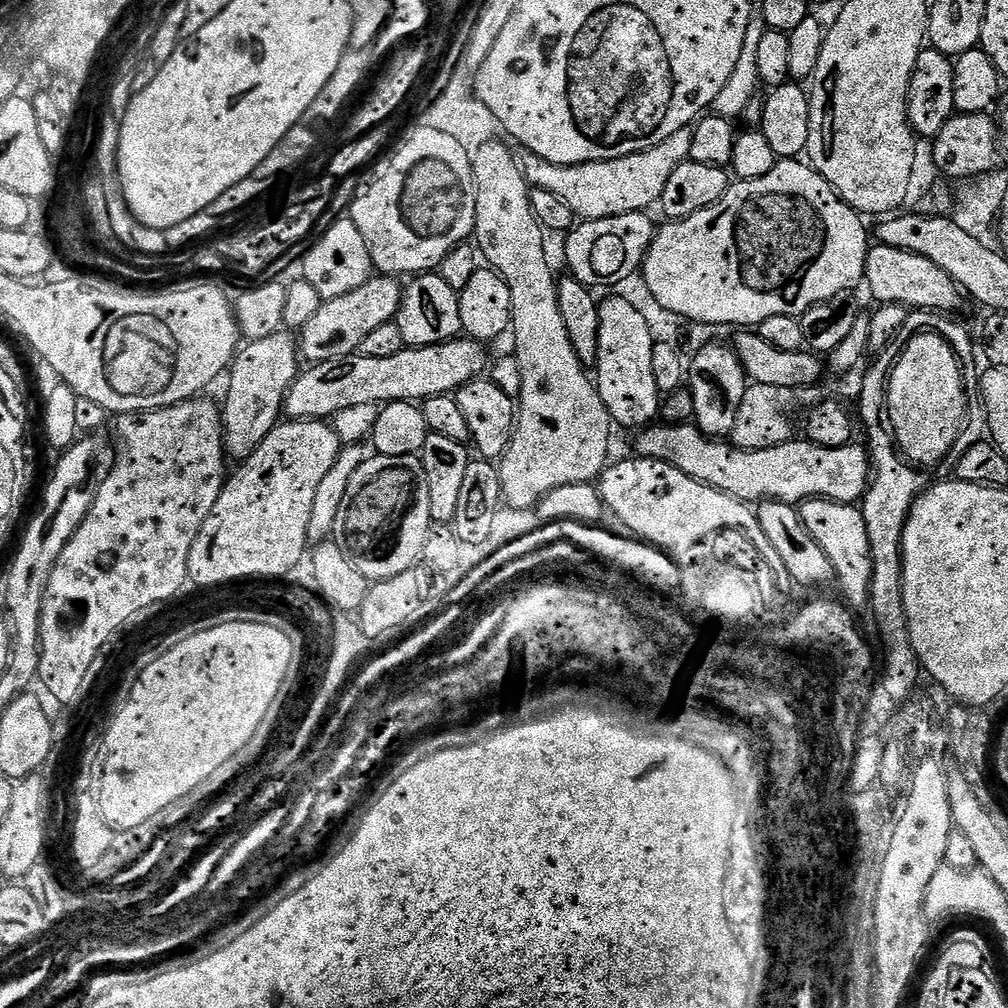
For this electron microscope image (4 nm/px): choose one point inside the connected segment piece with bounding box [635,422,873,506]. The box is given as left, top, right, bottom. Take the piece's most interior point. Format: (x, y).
(798, 470)

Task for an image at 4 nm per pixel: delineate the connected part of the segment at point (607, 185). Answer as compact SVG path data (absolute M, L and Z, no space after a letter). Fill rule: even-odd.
M691 127L683 128L678 130L678 134L666 138L666 142L662 142L657 148L647 148L613 160L585 164L555 164L546 162L546 158L540 158L529 148L520 148L516 152L516 161L532 188L550 190L550 194L558 194L558 198L562 198L562 202L566 202L566 206L570 206L570 210L574 210L574 214L581 221L610 218L614 215L643 212L651 209L651 204L655 205L659 201L662 190L666 190L666 182L670 182L670 174L674 174L674 170L678 170L678 166L688 159L692 146L692 131Z

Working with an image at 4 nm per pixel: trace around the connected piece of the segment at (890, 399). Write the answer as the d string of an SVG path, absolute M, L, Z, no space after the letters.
M917 333L910 338L903 347L903 351L899 355L894 367L889 375L889 382L887 387L887 412L888 419L890 419L891 429L895 437L895 443L899 448L899 451L913 464L922 468L926 466L934 466L938 462L942 461L953 448L954 444L961 441L963 437L963 431L965 429L965 423L967 421L968 413L968 395L966 391L965 378L963 374L963 368L960 365L960 361L957 358L953 348L946 339L938 333Z

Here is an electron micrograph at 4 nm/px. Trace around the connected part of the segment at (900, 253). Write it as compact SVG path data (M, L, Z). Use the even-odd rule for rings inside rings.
M884 243L869 247L864 280L872 296L880 304L902 304L909 310L931 310L936 313L952 314L960 304L962 289L946 274L938 270L930 258L922 258L913 252L891 248Z

